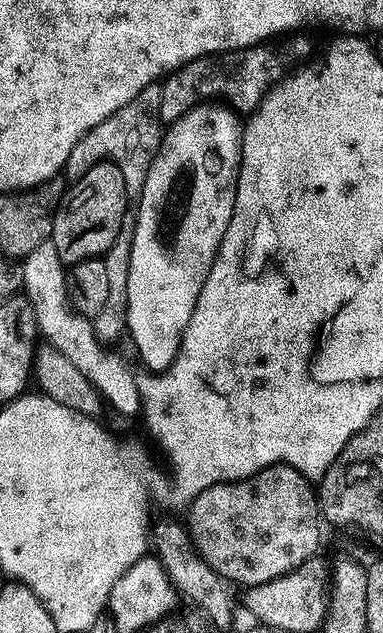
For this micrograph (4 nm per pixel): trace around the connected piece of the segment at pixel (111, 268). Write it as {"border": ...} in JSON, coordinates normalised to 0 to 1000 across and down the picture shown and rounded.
{"border":[[[405,131],[376,137],[376,144],[366,144],[366,150],[345,156],[345,163],[324,163],[324,169],[282,182],[272,194],[251,194],[251,201],[222,210],[193,234],[188,261],[196,261],[204,270],[230,269],[264,254],[287,254],[303,264],[313,264],[313,276],[324,276],[329,297],[324,352],[313,359],[313,371],[303,371],[303,384],[292,384],[292,390],[272,403],[287,436],[282,479],[272,479],[272,485],[261,485],[256,496],[240,502],[248,523],[277,542],[298,542],[308,531],[329,526],[329,449],[345,403],[345,371],[355,365],[355,340],[366,308],[376,302],[376,283],[386,283],[397,251],[413,242],[428,215],[428,193],[418,185],[420,155],[420,133]]]}

